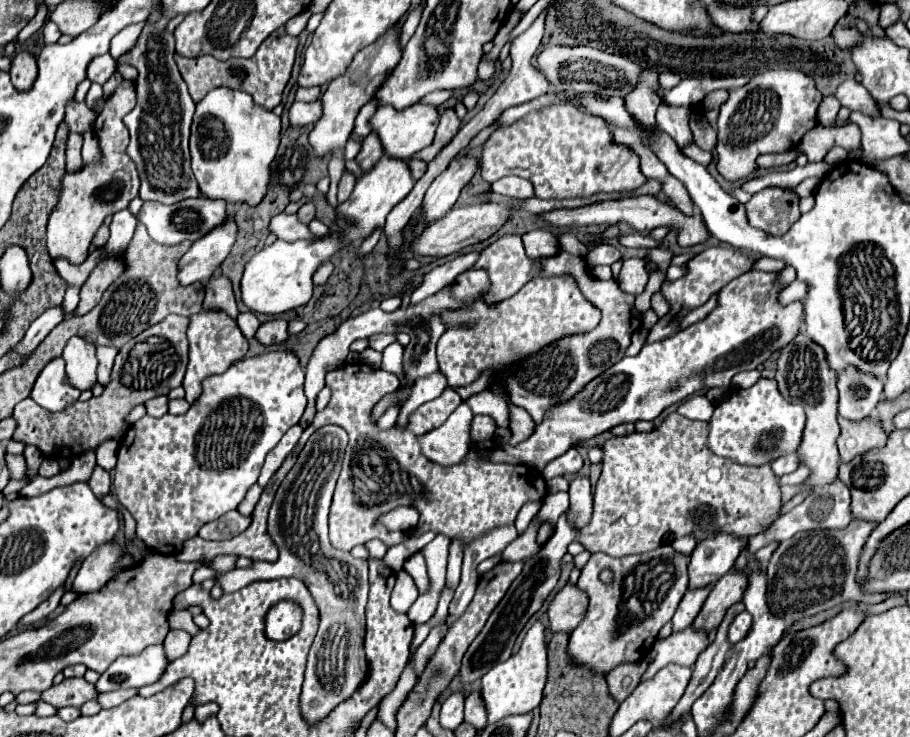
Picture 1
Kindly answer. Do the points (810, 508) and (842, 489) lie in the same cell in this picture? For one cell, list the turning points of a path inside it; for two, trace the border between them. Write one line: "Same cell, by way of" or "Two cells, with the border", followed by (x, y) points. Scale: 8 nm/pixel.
Same cell, by way of (826, 496)

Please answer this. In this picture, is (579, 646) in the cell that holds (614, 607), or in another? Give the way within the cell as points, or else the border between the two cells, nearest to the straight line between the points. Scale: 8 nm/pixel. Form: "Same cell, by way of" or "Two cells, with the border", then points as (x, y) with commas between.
Same cell, by way of (600, 631)

